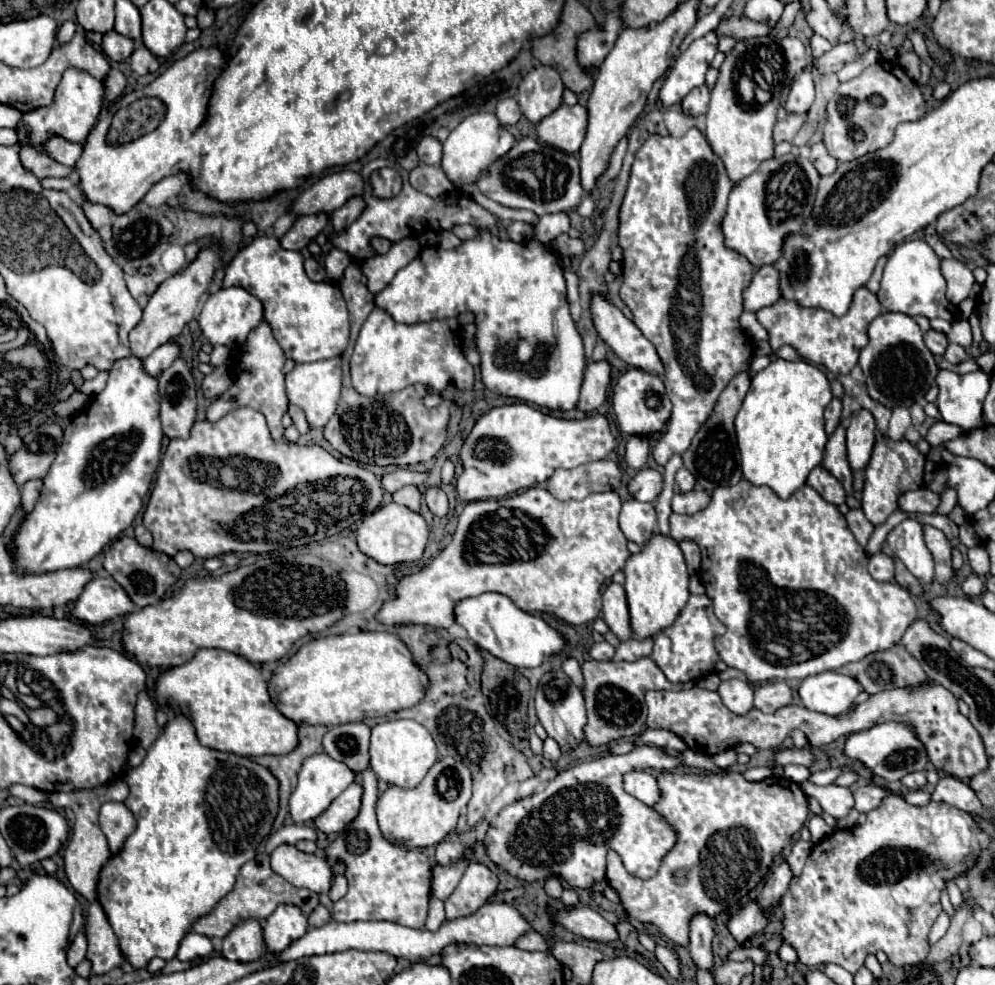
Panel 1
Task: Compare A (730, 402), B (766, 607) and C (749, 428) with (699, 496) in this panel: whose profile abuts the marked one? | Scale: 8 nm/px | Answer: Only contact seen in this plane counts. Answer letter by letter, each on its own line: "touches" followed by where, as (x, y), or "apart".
A: touches (703, 489)
B: touches (696, 511)
C: apart

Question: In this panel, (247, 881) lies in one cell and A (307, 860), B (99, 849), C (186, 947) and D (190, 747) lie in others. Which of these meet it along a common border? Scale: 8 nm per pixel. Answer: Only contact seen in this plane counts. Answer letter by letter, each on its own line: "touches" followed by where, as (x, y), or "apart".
A: touches (286, 880)
B: apart
C: touches (202, 934)
D: touches (227, 892)

